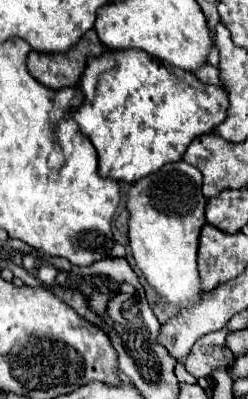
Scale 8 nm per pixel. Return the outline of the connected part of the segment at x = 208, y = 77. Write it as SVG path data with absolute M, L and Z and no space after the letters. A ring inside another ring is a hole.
M203 64L201 68L195 70L195 76L203 82L203 84L213 84L213 86L221 86L221 80L219 80L219 70L211 64Z

